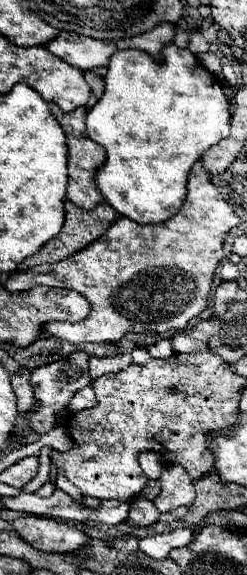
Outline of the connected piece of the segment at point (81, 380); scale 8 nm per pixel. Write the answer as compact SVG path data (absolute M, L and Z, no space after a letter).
M75 351L55 363L49 365L41 365L31 373L31 383L35 387L35 399L37 399L37 411L31 415L29 419L29 427L35 429L37 433L47 433L55 427L55 419L57 415L61 415L63 419L69 415L69 401L71 397L83 389L85 385L89 385L89 371L87 371L87 361L89 355L85 351Z

